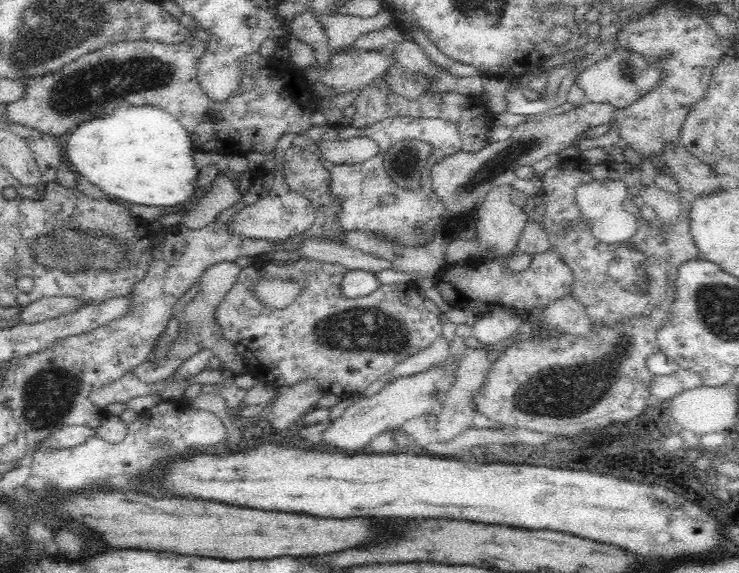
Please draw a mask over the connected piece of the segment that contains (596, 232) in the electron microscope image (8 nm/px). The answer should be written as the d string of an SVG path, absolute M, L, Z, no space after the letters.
M608 177L580 184L575 189L575 203L587 220L595 239L604 244L624 243L625 240L636 234L636 230L638 230L637 218L632 213L624 210L623 206L630 197L631 194L624 182Z

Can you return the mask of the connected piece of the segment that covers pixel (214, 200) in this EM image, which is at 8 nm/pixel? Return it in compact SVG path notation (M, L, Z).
M226 171L218 174L211 182L211 188L202 196L191 211L182 216L181 224L189 229L198 230L214 222L217 214L232 206L242 197L238 187L238 177L230 177Z

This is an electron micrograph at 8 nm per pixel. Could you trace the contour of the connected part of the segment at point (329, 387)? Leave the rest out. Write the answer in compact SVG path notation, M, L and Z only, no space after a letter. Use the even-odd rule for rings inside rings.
M267 252L251 256L250 266L240 269L232 288L215 310L223 336L244 359L246 372L276 388L314 379L325 392L333 392L344 398L355 392L363 393L398 362L414 356L430 346L438 336L443 336L442 322L438 315L426 309L424 296L412 283L380 285L368 296L346 298L341 294L341 282L348 271L345 266L335 262L299 259L291 264L278 265L269 263ZM260 278L305 278L305 287L292 304L276 310L260 303L256 295L252 295L252 286Z

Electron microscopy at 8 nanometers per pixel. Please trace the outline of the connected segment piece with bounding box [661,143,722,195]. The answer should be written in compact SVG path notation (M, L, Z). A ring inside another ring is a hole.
M668 143L661 154L661 160L674 175L678 189L688 190L695 195L710 194L722 189L717 173L681 144Z

